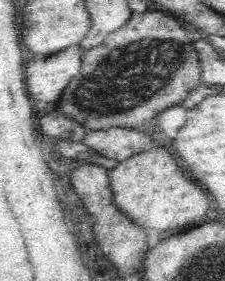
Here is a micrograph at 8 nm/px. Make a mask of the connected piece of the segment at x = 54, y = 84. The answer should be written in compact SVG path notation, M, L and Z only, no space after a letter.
M74 44L47 56L35 56L28 61L25 73L25 87L30 99L38 107L49 101L58 100L66 85L80 73L84 49Z

